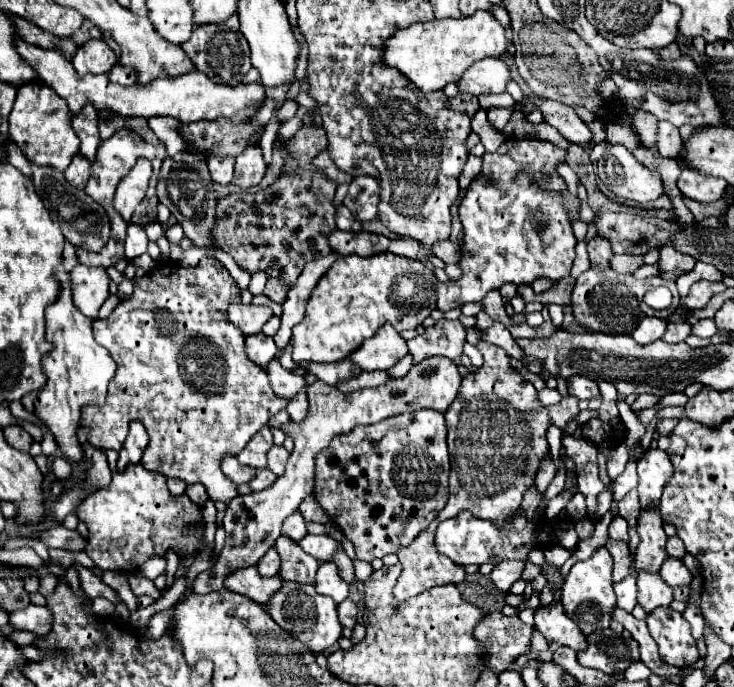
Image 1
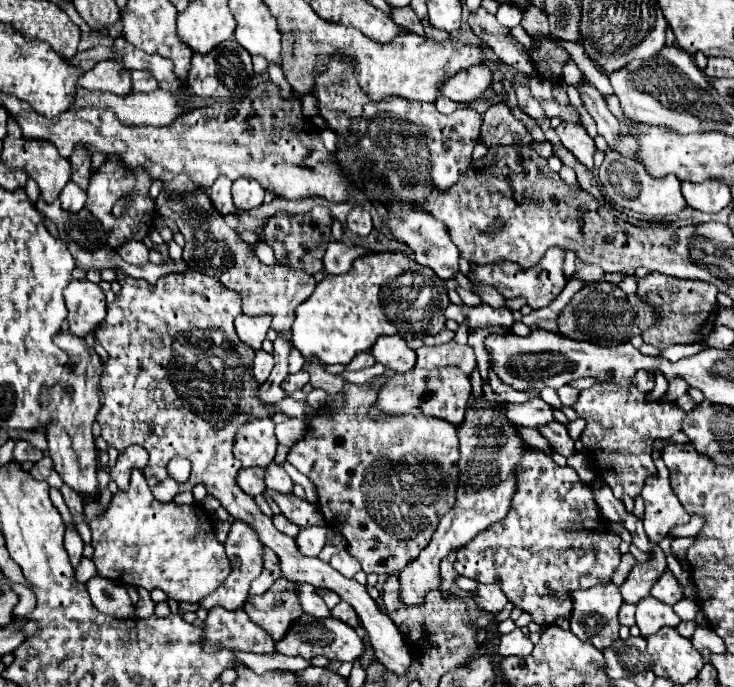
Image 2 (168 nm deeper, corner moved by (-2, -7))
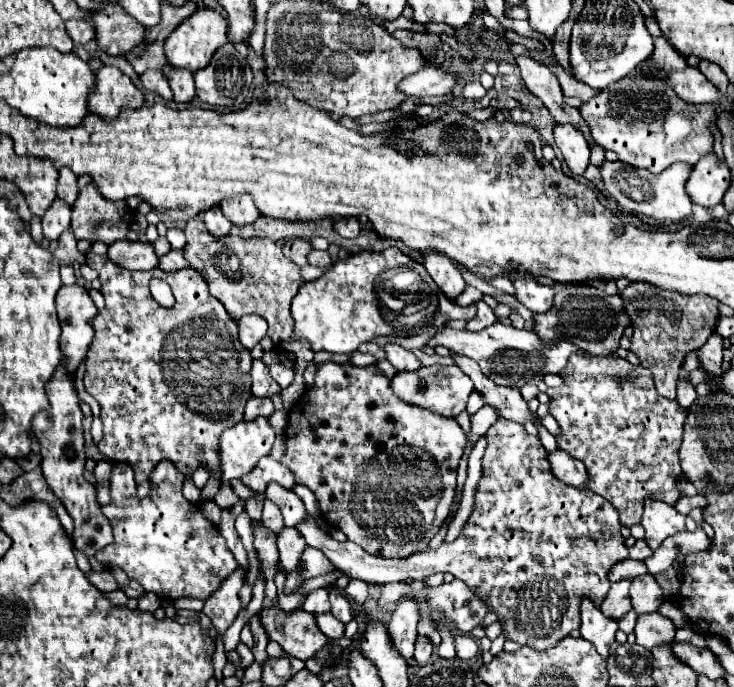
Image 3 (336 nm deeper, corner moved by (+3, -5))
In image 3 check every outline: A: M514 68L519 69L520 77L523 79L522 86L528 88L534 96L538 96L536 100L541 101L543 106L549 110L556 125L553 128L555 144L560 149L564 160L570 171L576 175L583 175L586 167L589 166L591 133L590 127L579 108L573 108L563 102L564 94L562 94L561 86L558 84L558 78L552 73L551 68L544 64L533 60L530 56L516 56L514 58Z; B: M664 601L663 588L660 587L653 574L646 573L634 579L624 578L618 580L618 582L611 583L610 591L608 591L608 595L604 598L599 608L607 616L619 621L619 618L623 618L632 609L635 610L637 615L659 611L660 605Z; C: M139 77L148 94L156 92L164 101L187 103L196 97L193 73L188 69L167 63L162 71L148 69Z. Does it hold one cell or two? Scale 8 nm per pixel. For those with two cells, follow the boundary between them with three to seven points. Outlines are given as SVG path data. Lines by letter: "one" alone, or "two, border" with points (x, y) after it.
A: two, border (556, 124), (571, 124), (589, 142)
B: two, border (633, 579), (629, 590), (632, 608)
C: two, border (162, 71), (168, 82), (173, 100)

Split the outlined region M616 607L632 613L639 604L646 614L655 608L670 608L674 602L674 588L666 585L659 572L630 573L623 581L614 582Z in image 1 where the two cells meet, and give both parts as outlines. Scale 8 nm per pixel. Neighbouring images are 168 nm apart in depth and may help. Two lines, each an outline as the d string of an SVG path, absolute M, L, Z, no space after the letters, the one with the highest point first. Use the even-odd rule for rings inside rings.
M635 572L637 585L637 604L646 614L655 608L670 608L674 602L674 588L666 585L659 572Z
M630 573L623 581L614 582L614 590L616 594L616 607L632 613L634 607L637 606L636 598L638 590L636 576Z

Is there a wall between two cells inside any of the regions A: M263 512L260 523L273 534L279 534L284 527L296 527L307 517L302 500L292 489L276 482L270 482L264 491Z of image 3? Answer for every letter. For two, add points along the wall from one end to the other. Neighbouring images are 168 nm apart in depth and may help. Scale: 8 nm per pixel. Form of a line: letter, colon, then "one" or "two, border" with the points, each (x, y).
A: two, border (265, 499), (268, 498), (279, 508), (280, 516), (285, 526)

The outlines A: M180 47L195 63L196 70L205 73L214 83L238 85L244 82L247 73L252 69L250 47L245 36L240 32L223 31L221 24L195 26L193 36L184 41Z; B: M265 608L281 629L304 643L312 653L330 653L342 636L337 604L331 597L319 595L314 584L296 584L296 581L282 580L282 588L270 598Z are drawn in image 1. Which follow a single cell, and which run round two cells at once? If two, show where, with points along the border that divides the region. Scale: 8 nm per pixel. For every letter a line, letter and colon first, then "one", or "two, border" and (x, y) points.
A: one
B: one

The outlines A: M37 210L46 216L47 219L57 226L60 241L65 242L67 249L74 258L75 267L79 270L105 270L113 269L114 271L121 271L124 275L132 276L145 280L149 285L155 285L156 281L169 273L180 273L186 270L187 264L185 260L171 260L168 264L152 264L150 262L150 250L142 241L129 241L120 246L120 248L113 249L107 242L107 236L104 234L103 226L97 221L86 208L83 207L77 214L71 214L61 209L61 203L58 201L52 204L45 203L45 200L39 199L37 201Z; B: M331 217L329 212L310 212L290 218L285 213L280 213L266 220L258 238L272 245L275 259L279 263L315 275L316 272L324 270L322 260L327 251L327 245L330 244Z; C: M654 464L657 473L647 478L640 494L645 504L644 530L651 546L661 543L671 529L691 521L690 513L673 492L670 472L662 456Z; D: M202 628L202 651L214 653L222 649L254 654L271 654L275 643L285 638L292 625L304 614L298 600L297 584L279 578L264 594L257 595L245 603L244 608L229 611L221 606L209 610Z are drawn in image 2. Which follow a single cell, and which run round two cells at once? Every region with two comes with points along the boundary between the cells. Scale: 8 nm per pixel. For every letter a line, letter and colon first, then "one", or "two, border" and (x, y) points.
A: two, border (116, 249), (116, 253), (128, 263), (142, 264), (149, 261)
B: one
C: one
D: two, border (241, 609), (258, 625), (275, 642)

